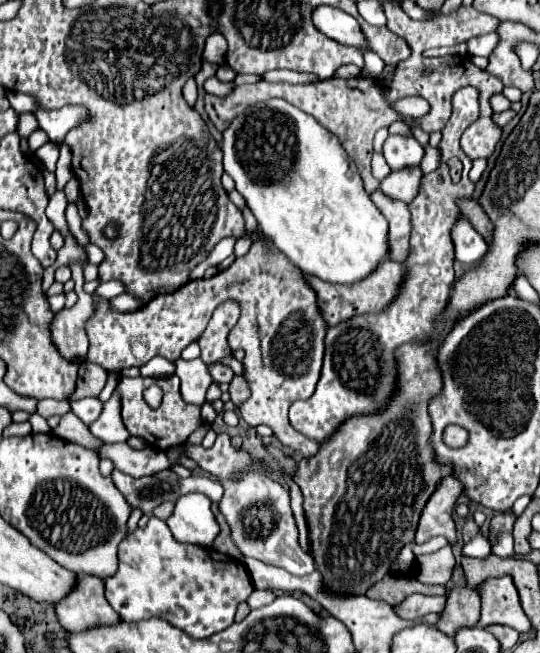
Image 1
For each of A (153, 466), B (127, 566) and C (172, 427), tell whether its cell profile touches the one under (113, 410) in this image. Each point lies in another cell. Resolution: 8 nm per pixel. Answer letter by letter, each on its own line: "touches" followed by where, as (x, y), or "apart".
A: touches (115, 442)
B: apart
C: touches (120, 414)

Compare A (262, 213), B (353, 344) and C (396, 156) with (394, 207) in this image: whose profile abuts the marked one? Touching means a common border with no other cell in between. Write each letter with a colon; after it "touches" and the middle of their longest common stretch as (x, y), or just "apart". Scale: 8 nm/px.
A: touches (385, 219)
B: touches (409, 234)
C: apart

